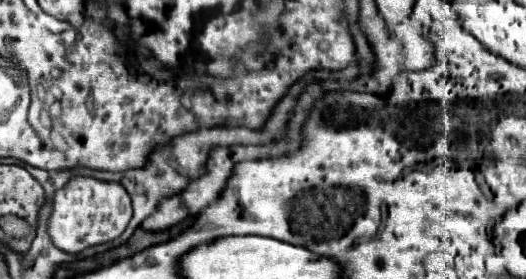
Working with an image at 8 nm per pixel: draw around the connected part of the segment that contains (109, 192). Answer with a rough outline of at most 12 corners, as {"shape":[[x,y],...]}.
{"shape":[[73,176],[53,194],[51,242],[71,254],[131,220],[117,182]]}

